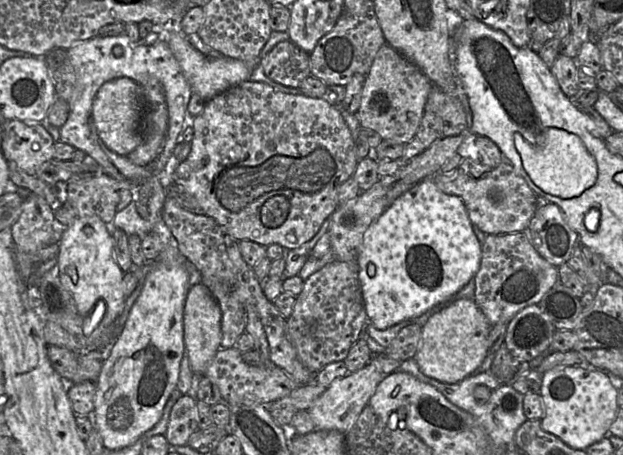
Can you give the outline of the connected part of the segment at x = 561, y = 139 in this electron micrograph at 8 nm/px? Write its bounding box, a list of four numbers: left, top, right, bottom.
[514,128,597,199]

